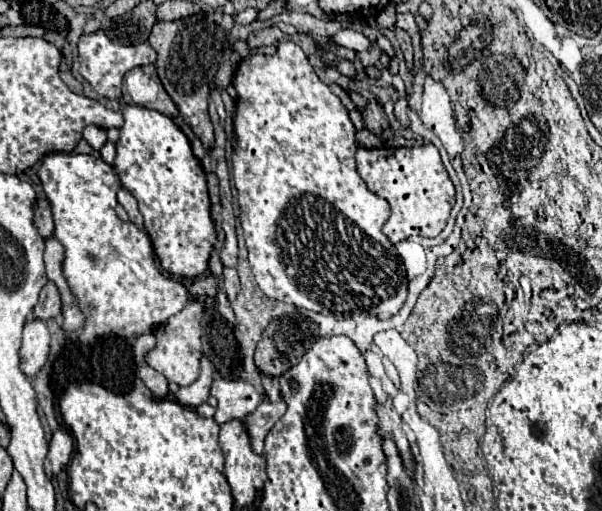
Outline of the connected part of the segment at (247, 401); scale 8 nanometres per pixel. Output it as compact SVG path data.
M218 377L212 383L212 395L218 399L218 409L214 419L218 425L230 417L246 417L262 403L262 395L248 381L228 381Z

